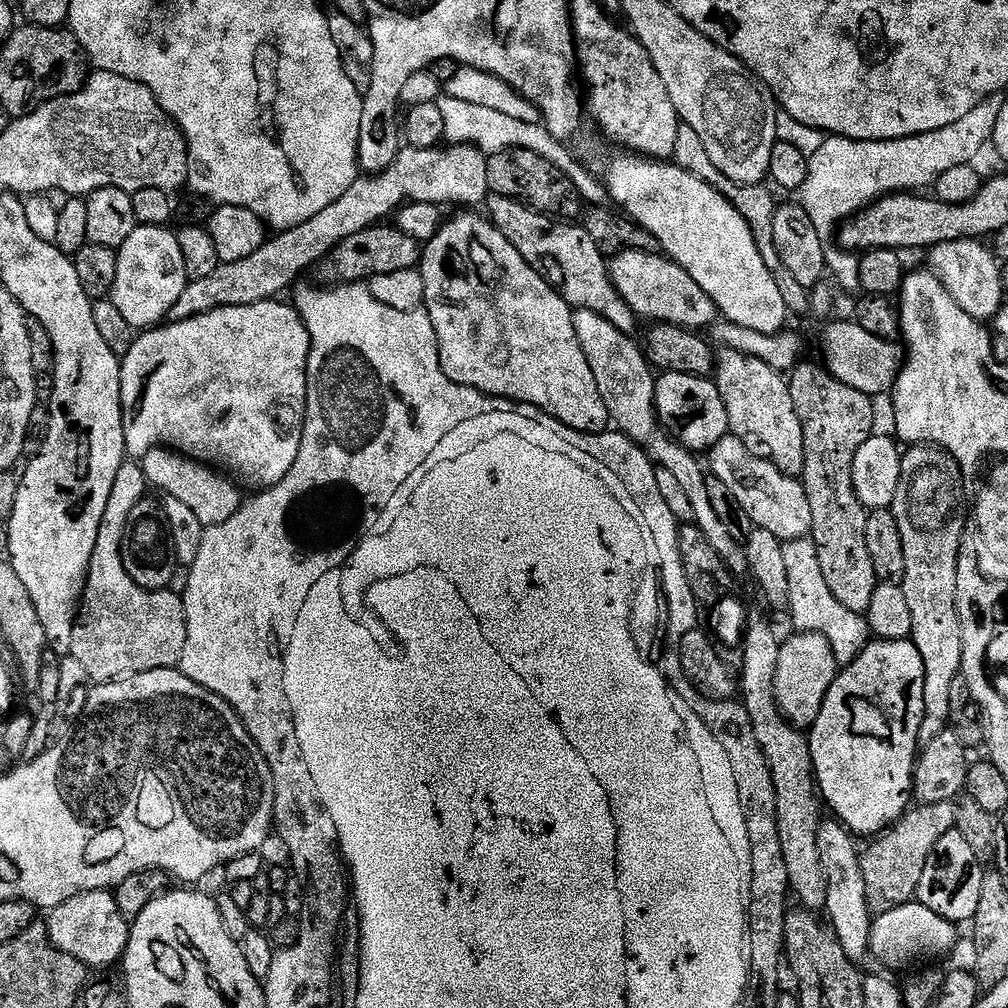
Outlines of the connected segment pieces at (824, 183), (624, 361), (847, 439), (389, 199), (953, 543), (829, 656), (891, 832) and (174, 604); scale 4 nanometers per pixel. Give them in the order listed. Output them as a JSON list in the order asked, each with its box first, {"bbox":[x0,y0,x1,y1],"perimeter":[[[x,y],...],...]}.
[{"bbox":[798,95,1004,234],"perimeter":[[[1003,95],[991,96],[974,106],[970,114],[942,130],[903,136],[900,140],[851,140],[829,135],[822,146],[811,153],[805,184],[798,191],[798,202],[806,214],[810,214],[814,230],[829,234],[881,196],[931,189],[946,170],[972,164],[975,156],[989,147],[1004,103]]]},{"bbox":[572,309,748,577],"perimeter":[[[575,309],[572,321],[574,334],[578,334],[578,342],[582,346],[582,354],[586,354],[586,362],[590,362],[590,370],[594,373],[594,382],[598,382],[598,394],[602,394],[602,402],[606,402],[609,421],[629,436],[652,459],[653,464],[670,470],[670,475],[683,487],[694,510],[694,523],[702,530],[702,534],[706,534],[710,546],[718,550],[718,558],[726,562],[734,577],[745,575],[748,572],[748,559],[744,545],[726,531],[723,522],[718,522],[718,514],[706,490],[708,476],[705,465],[696,461],[699,460],[697,453],[689,452],[673,440],[660,425],[660,419],[656,416],[656,376],[643,347],[637,341],[635,344],[629,333],[618,330],[618,326],[610,326],[606,318],[590,310]]]},{"bbox":[788,362,877,613],"perimeter":[[[801,362],[792,369],[788,389],[794,398],[794,410],[802,422],[802,438],[806,446],[806,466],[802,483],[810,498],[812,530],[810,539],[816,543],[822,578],[830,586],[830,594],[852,610],[867,613],[870,598],[877,586],[874,562],[866,550],[866,522],[869,509],[854,490],[854,458],[858,450],[877,431],[873,397],[838,382],[827,367],[819,363]]]},{"bbox":[170,144,489,320],"perimeter":[[[453,144],[451,146],[441,146],[438,148],[410,148],[401,147],[400,153],[390,162],[386,170],[375,174],[361,175],[338,202],[330,202],[322,214],[314,214],[310,222],[302,222],[302,226],[292,228],[288,232],[276,232],[272,237],[265,239],[263,246],[254,250],[250,258],[242,258],[239,262],[230,262],[218,266],[214,274],[209,274],[207,278],[198,278],[191,281],[182,290],[178,302],[174,302],[170,313],[172,320],[185,320],[194,318],[198,314],[206,314],[210,310],[218,310],[226,306],[250,306],[263,300],[275,300],[288,287],[291,289],[297,283],[296,279],[303,274],[307,268],[315,269],[325,256],[330,255],[333,250],[346,238],[354,238],[354,234],[362,234],[362,230],[375,228],[381,222],[393,215],[397,210],[405,207],[409,202],[414,204],[464,204],[460,206],[483,205],[489,199],[488,179],[486,178],[486,166],[488,156],[477,149],[474,145]]]},{"bbox":[891,444,966,745],"perimeter":[[[917,444],[909,447],[901,455],[900,485],[898,494],[894,494],[891,511],[898,522],[898,534],[902,534],[902,554],[906,554],[906,574],[903,589],[906,603],[910,605],[910,615],[914,617],[914,626],[910,637],[916,645],[918,654],[922,654],[922,662],[926,670],[926,686],[924,687],[924,721],[920,727],[918,737],[921,745],[930,743],[938,734],[942,734],[949,727],[950,721],[950,690],[958,682],[962,669],[962,626],[960,615],[956,609],[956,595],[958,594],[958,558],[960,557],[960,543],[964,537],[966,523],[966,508],[964,512],[964,485],[966,479],[960,471],[960,466],[950,453],[939,446]]]},{"bbox":[774,631,838,730],"perimeter":[[[797,631],[795,635],[788,641],[785,639],[780,645],[778,670],[774,674],[774,694],[776,705],[785,720],[793,728],[808,730],[818,718],[822,702],[826,702],[826,694],[838,675],[838,665],[834,650],[824,636],[802,631]]]},{"bbox":[860,801,956,917],"perimeter":[[[953,801],[934,802],[909,807],[908,811],[871,841],[868,849],[860,852],[862,878],[866,882],[866,902],[873,917],[886,914],[886,910],[898,910],[898,906],[916,900],[916,891],[922,882],[922,870],[934,854],[934,846],[942,842],[947,832],[956,826],[956,804]]]},{"bbox":[70,462,186,685],"perimeter":[[[125,462],[118,470],[118,478],[114,478],[110,502],[106,502],[106,514],[102,514],[102,526],[98,526],[98,542],[94,542],[88,578],[84,581],[84,594],[78,608],[70,653],[78,658],[78,662],[82,662],[93,685],[122,682],[150,670],[175,668],[182,658],[182,650],[186,650],[186,610],[181,593],[172,592],[173,590],[151,592],[138,586],[138,582],[134,582],[130,574],[126,574],[126,566],[122,562],[122,534],[126,530],[128,515],[130,510],[134,510],[134,506],[138,506],[140,500],[145,499],[147,492],[144,491],[149,491],[149,488],[143,467],[136,462]]]}]

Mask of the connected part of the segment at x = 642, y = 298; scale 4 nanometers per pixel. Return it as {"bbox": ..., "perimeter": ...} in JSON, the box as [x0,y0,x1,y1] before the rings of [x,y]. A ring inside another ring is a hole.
{"bbox":[608,252,718,330],"perimeter":[[[619,252],[608,260],[608,273],[618,294],[636,312],[637,317],[644,316],[648,322],[673,324],[679,328],[708,330],[717,323],[718,313],[710,294],[686,274],[681,264],[675,264],[663,254],[645,252]]]}

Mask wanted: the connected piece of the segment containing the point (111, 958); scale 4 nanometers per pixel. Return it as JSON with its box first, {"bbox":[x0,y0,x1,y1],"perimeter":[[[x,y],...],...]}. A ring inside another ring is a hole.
{"bbox":[46,891,130,970],"perimeter":[[[111,891],[103,892],[79,892],[74,898],[62,902],[47,913],[46,923],[48,925],[48,936],[52,940],[55,948],[70,954],[83,964],[88,965],[92,970],[104,970],[112,963],[123,961],[124,951],[128,948],[128,934],[130,931],[130,922],[118,910],[118,902]]]}

